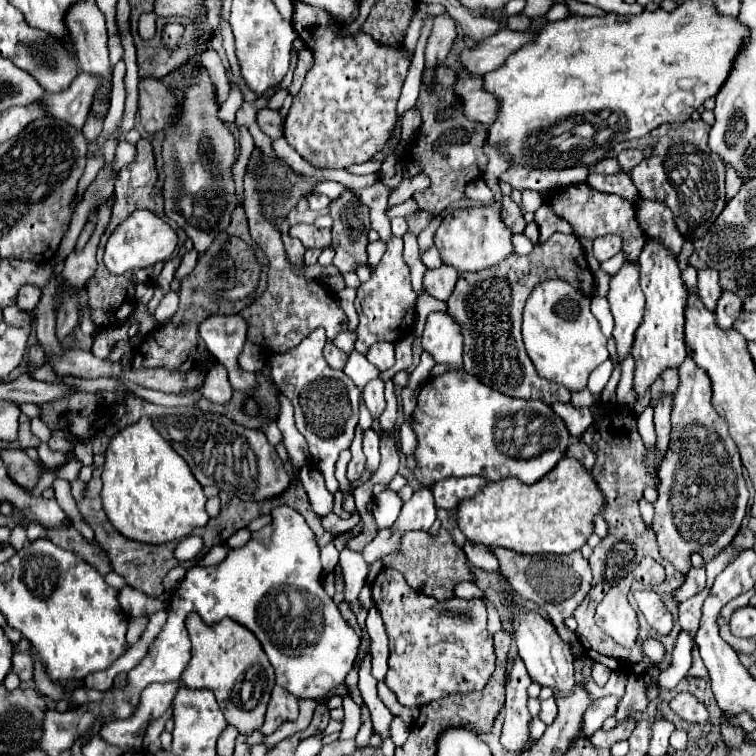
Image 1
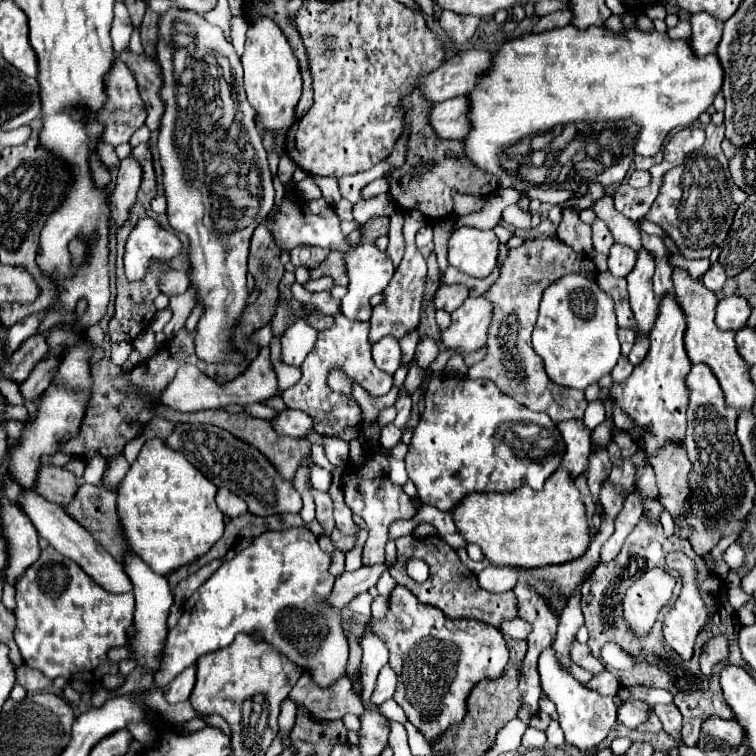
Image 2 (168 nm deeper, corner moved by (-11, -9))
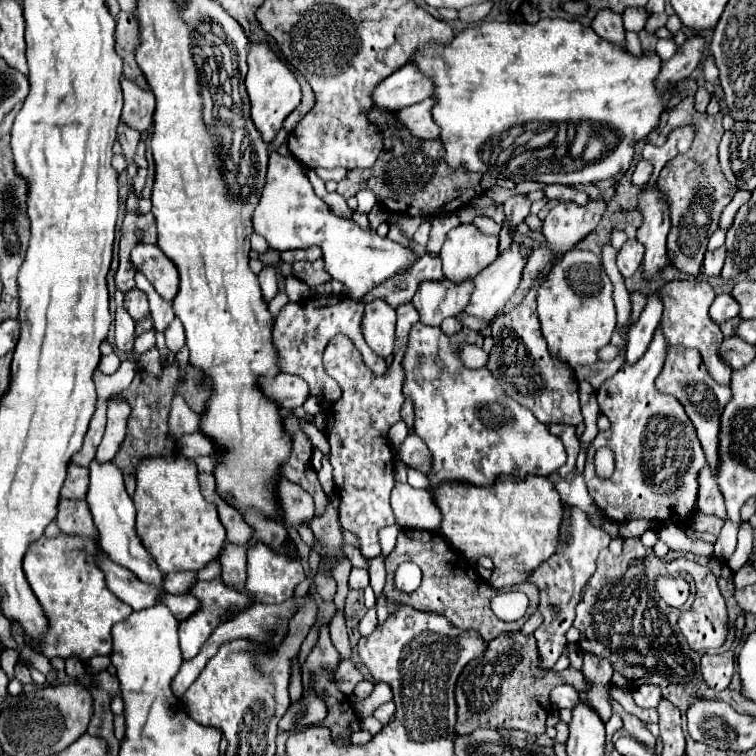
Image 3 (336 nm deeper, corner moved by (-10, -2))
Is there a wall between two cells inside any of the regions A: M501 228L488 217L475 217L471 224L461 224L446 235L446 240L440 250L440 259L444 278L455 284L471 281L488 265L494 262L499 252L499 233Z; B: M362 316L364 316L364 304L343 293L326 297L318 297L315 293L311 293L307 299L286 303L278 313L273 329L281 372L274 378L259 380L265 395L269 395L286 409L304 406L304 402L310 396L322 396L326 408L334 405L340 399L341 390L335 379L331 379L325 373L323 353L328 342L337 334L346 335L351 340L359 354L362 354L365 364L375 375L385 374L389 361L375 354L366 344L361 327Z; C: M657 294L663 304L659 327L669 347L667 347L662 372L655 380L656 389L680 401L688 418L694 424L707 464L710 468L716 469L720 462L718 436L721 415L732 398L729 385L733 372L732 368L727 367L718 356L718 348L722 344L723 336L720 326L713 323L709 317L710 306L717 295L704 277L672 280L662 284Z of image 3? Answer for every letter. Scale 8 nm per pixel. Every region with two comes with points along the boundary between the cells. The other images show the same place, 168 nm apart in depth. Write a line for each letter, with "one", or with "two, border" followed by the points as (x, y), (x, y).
A: two, border (471, 224), (484, 233), (498, 236)
B: two, border (281, 372), (299, 376), (306, 383), (311, 395)
C: two, border (669, 346), (693, 347), (700, 355), (706, 370), (720, 384), (728, 386)

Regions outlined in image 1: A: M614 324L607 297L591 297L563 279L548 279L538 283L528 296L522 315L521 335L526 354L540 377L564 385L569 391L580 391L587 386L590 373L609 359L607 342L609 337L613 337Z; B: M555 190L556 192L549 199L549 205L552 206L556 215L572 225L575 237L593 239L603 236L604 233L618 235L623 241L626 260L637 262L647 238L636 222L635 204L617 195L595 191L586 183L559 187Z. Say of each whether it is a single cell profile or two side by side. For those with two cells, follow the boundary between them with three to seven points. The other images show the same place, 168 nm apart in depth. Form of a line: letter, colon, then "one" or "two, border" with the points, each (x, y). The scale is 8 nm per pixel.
A: two, border (592, 297), (590, 310), (597, 318), (601, 331), (607, 338)
B: one

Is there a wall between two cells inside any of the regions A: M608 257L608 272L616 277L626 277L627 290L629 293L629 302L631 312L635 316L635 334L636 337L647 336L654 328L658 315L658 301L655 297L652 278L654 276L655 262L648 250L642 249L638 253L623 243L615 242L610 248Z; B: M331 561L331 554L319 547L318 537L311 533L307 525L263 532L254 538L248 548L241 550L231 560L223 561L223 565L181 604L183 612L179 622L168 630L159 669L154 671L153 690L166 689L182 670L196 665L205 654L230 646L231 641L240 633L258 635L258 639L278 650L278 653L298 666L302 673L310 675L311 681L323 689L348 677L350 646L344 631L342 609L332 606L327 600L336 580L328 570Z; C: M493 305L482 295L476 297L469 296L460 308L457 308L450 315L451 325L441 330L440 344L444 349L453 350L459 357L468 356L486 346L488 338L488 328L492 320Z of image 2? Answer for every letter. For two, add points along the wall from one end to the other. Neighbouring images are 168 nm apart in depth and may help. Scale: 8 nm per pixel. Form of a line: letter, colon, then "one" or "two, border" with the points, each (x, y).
A: two, border (638, 253), (634, 265), (626, 274), (626, 277)
B: one
C: one

